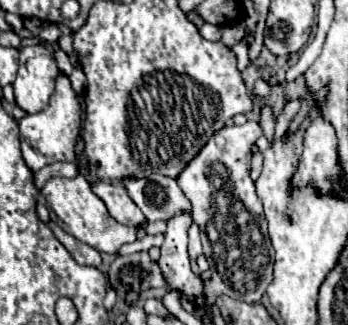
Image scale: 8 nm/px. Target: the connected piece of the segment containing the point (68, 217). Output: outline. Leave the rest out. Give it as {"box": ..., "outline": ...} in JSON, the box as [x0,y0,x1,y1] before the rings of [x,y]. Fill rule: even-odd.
{"box":[40,173,136,253],"outline":[[[80,173],[74,179],[52,177],[42,187],[40,195],[44,195],[46,205],[56,213],[58,225],[66,233],[74,235],[82,243],[88,243],[90,247],[98,249],[100,253],[118,253],[118,249],[124,243],[134,243],[136,241],[136,229],[126,227],[126,225],[120,225],[116,219],[112,219],[112,215],[108,213],[104,201],[94,195],[94,191],[90,189],[90,183]]]}

